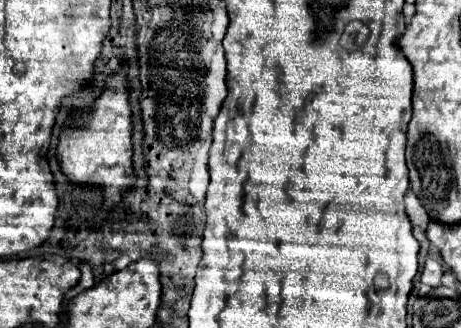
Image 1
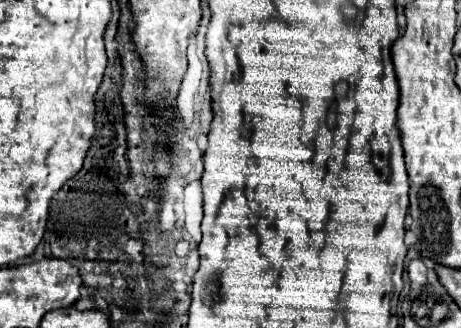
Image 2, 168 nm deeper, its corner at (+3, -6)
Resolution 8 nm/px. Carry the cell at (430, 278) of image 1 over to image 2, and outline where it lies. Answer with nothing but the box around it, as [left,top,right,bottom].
[408,260,426,284]

